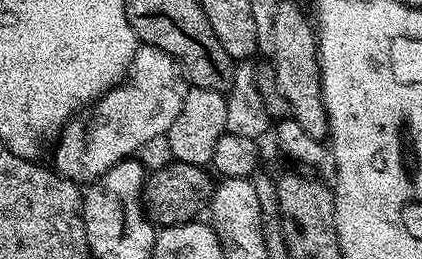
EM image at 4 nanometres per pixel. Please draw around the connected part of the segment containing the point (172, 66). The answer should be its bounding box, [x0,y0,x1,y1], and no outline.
[52,44,189,180]

